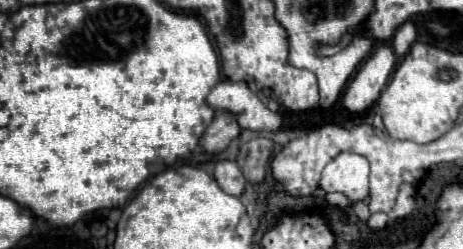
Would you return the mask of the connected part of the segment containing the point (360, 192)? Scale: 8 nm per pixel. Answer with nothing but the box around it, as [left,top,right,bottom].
[321,153,369,201]

